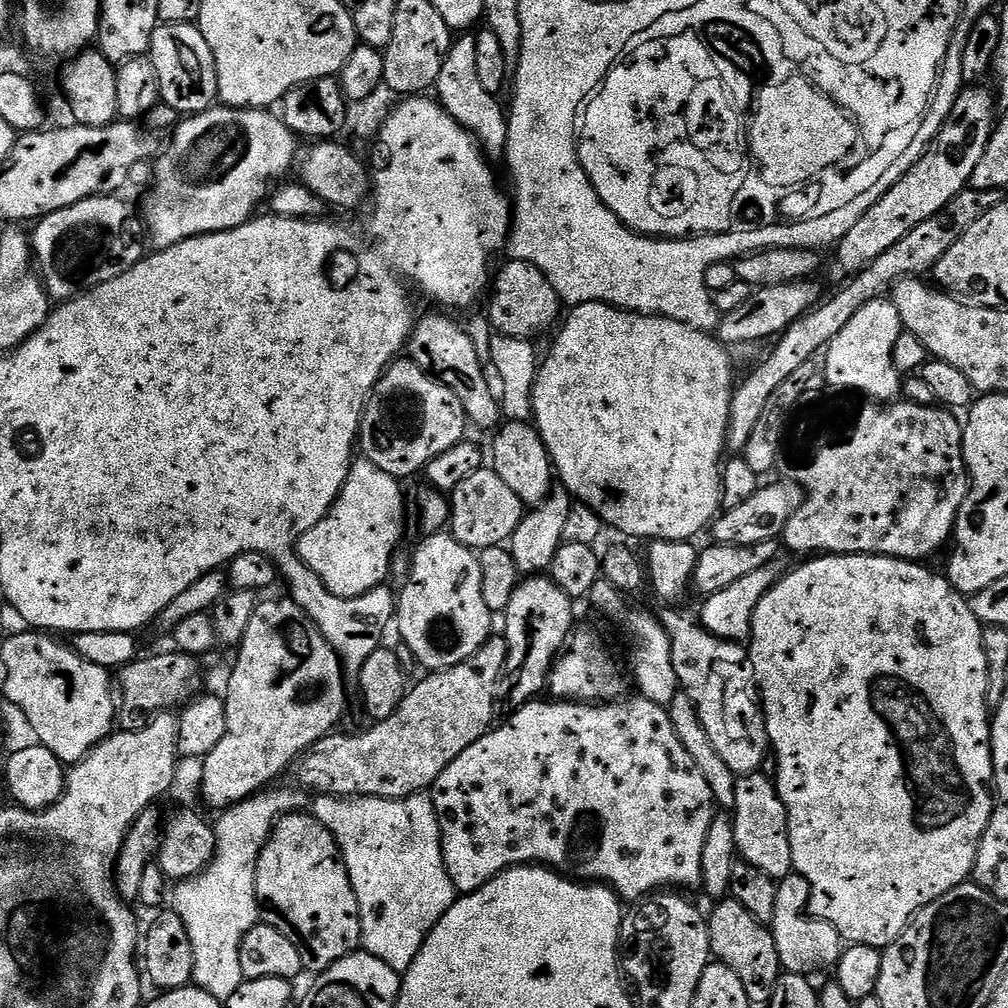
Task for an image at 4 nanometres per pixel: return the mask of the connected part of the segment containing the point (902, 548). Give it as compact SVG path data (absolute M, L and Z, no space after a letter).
M877 402L874 407L868 408L868 412L864 412L864 416L860 416L860 428L856 428L856 436L852 436L852 440L844 440L844 444L840 444L840 448L828 448L828 452L820 452L820 460L816 460L816 464L812 464L812 468L808 468L808 472L800 472L800 487L804 490L804 501L802 506L794 514L794 518L790 518L790 522L785 526L782 533L782 544L789 548L792 552L808 552L804 554L843 554L845 556L893 556L896 560L910 560L913 562L927 561L927 556L932 556L944 543L951 541L954 536L956 519L960 513L960 507L966 497L968 497L968 489L970 481L968 479L968 467L964 461L964 430L961 421L955 420L953 413L949 409L930 404L909 404L907 402Z

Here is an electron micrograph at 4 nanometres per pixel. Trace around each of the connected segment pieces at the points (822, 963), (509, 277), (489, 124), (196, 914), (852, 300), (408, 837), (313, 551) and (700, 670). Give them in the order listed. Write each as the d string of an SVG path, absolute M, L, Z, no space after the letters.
M793 872L777 883L777 901L775 902L774 918L770 925L772 937L778 946L780 967L785 973L794 976L815 977L815 972L831 973L840 961L846 944L834 926L824 921L811 920L808 916L808 904L812 887L806 878Z
M509 259L507 263L501 266L497 276L495 273L490 284L487 300L488 320L493 328L491 331L510 338L536 338L539 332L546 331L552 323L555 325L561 319L562 301L554 286L550 286L546 274L538 270L538 266L530 266L530 262L514 259Z
M460 34L453 39L450 50L446 54L446 62L442 62L442 71L438 73L435 99L476 139L489 157L503 157L504 147L508 141L508 114L505 105L500 105L497 93L485 90L478 78L476 55L478 46L472 34Z
M269 786L259 792L248 796L245 800L239 800L219 813L214 820L216 830L216 853L209 864L200 871L197 876L191 876L188 880L181 880L175 885L176 893L171 893L171 907L182 918L186 925L186 934L190 934L190 946L194 946L194 974L192 979L195 987L206 990L215 1000L227 1002L245 982L242 974L242 962L238 954L242 950L242 938L246 938L248 931L261 923L260 903L256 893L256 871L258 870L258 858L266 846L266 842L272 833L272 827L276 825L279 817L286 816L290 812L302 812L309 807L310 796L303 787L276 788Z
M963 188L957 196L950 198L950 202L946 202L946 206L942 206L942 210L938 210L938 214L934 214L934 218L918 222L918 226L914 226L914 230L910 230L906 238L894 242L890 250L878 254L878 258L874 258L863 270L855 273L845 288L837 290L836 296L830 297L829 300L827 297L811 312L798 318L798 322L788 327L771 345L772 353L741 384L739 381L735 385L730 404L727 451L732 454L743 453L754 425L762 415L762 410L766 410L774 390L778 390L778 386L782 386L782 382L786 382L786 378L790 378L790 374L798 370L798 366L813 363L827 349L828 344L834 338L838 338L838 333L846 327L846 322L850 322L850 318L854 318L854 314L858 314L862 306L866 306L866 302L887 297L900 280L927 277L938 258L942 258L942 254L946 254L946 250L950 250L950 246L954 246L954 242L958 242L958 238L962 238L962 234L966 234L966 230L970 230L970 226L974 226L978 218L982 218L982 214L990 214L990 210L994 210L994 206L998 206L998 202L1005 199L1006 192L1003 188Z
M417 794L401 800L377 796L341 798L317 795L311 801L310 812L318 822L322 822L322 826L326 826L326 830L330 830L340 848L340 855L344 857L350 886L354 886L354 894L358 898L363 951L374 954L374 958L382 958L390 970L401 974L410 970L410 962L418 958L418 950L422 950L422 942L426 942L430 930L434 930L442 914L446 914L458 899L456 887L450 882L450 874L444 865L438 814L431 795Z
M363 458L357 459L348 472L346 482L332 504L332 508L298 541L298 555L318 578L336 596L361 596L370 590L381 587L392 568L392 559L396 556L396 547L404 536L404 492L400 489L401 481L378 470L374 462Z
M680 610L668 611L672 612L660 612L658 617L672 640L673 664L677 682L690 698L690 702L694 702L706 735L710 738L714 750L718 750L718 758L722 758L722 762L726 762L726 766L730 766L730 770L737 776L761 771L763 759L770 753L770 745L764 714L754 695L754 677L749 649L743 643L723 640L710 634L705 628L701 628L693 617L691 620L690 617L676 612Z

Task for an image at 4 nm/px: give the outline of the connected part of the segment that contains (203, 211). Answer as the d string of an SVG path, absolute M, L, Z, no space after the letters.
M213 106L204 112L185 115L172 132L172 141L155 157L152 189L144 196L142 219L153 249L169 248L195 236L225 232L253 219L256 207L267 201L270 185L298 160L298 137L284 125L275 111L262 108L229 108Z

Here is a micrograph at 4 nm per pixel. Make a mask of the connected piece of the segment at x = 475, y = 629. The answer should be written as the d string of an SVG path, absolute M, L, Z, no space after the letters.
M447 531L423 537L425 540L416 548L412 556L412 569L408 572L408 581L404 589L399 589L395 627L400 627L400 636L412 656L428 672L441 672L447 668L466 662L493 635L492 613L482 598L482 570L479 555L473 549L460 544Z

